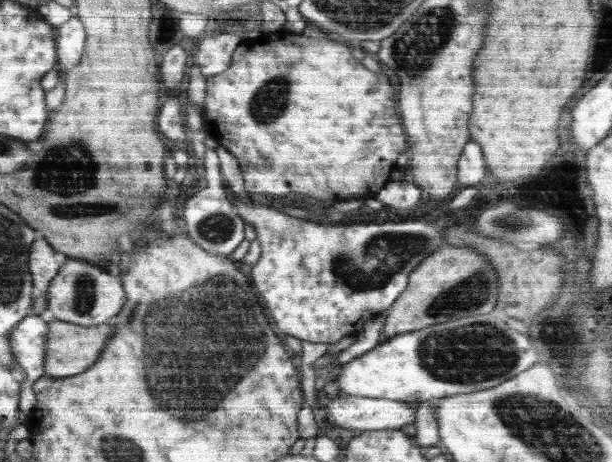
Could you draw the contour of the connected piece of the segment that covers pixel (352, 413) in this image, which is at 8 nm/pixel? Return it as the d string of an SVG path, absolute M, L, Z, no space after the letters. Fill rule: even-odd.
M339 397L324 401L326 419L343 429L357 431L379 431L379 429L397 429L403 424L413 423L416 408L409 402L369 397Z

